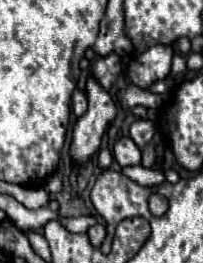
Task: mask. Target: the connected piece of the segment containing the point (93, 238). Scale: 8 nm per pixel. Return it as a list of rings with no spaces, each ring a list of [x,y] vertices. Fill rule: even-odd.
[[[96,223],[96,225],[92,225],[92,227],[86,231],[86,235],[90,237],[90,243],[92,243],[94,247],[100,247],[100,243],[102,243],[102,239],[104,239],[104,235],[106,235],[106,229],[104,229],[100,223]]]

